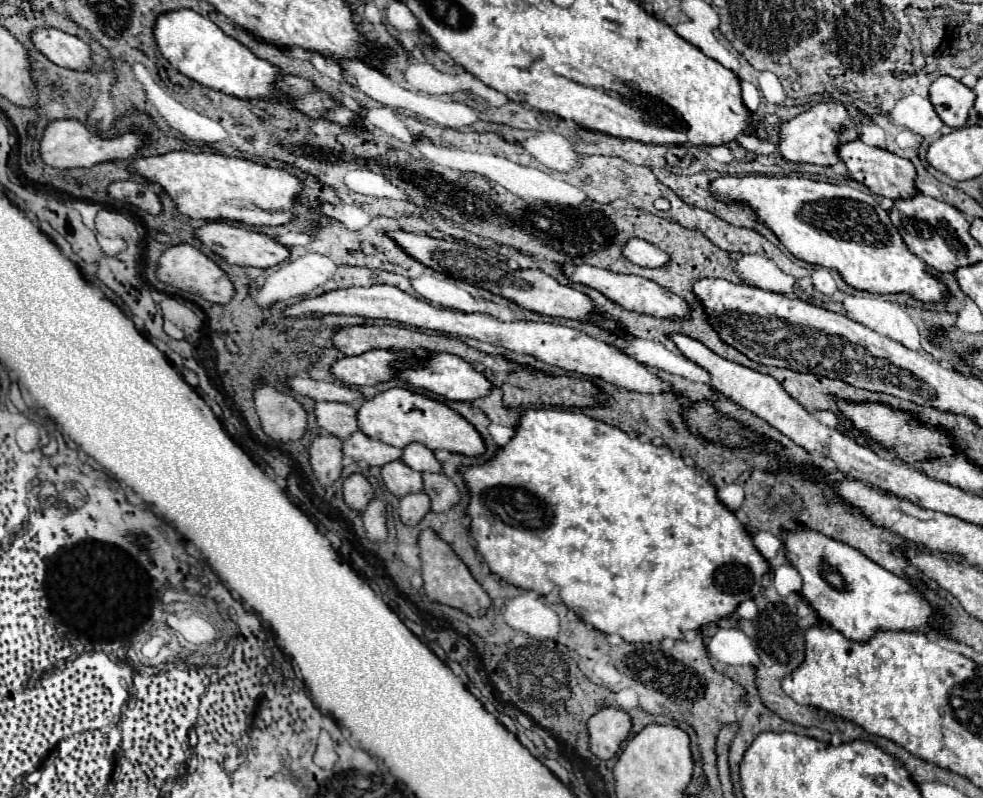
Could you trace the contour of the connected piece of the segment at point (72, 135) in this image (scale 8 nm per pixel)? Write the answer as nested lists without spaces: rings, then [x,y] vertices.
[[[61,119],[51,121],[41,137],[39,143],[39,155],[41,159],[57,169],[69,169],[69,167],[91,167],[103,161],[117,161],[117,159],[129,159],[137,153],[137,149],[145,143],[145,135],[137,133],[125,133],[115,139],[103,139],[95,135],[91,129],[87,129],[83,123],[75,119]]]

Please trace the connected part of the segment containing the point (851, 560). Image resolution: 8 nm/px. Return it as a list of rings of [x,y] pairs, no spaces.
[[[809,527],[785,533],[785,557],[803,579],[801,597],[815,613],[853,641],[869,641],[877,629],[925,631],[929,629],[931,607],[905,579],[869,561],[861,551],[825,537]]]

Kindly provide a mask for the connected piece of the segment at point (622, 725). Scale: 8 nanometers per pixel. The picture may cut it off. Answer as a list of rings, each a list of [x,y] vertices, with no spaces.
[[[615,707],[599,709],[587,721],[589,733],[589,751],[599,759],[611,759],[619,745],[627,739],[631,729],[631,717]]]

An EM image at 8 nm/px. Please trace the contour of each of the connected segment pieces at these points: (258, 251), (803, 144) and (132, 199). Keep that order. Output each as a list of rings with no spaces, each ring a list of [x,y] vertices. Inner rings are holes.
[[[205,223],[193,231],[195,239],[199,239],[207,249],[211,249],[215,255],[219,255],[229,265],[241,265],[241,267],[275,267],[289,259],[289,251],[285,245],[273,241],[269,235],[255,233],[243,227],[233,227],[229,223]]]
[[[819,103],[811,109],[799,113],[797,117],[783,121],[779,125],[779,153],[783,159],[793,163],[815,163],[815,165],[835,165],[839,163],[837,147],[857,139],[855,119],[847,113],[841,103]]]
[[[115,181],[115,183],[111,183],[107,187],[107,193],[113,199],[129,203],[129,205],[135,205],[135,207],[151,213],[151,215],[161,213],[159,197],[151,189],[141,185],[141,183],[135,183],[135,181]]]

